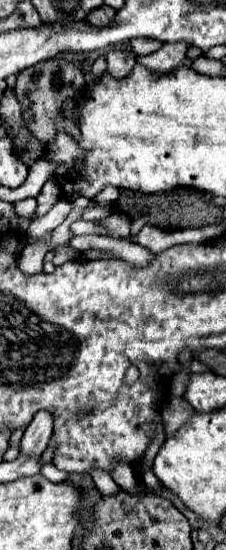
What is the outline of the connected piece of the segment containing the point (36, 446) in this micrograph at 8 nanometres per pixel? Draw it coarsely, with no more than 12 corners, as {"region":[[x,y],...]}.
{"region":[[37,412],[21,438],[19,454],[41,456],[53,416]]}

